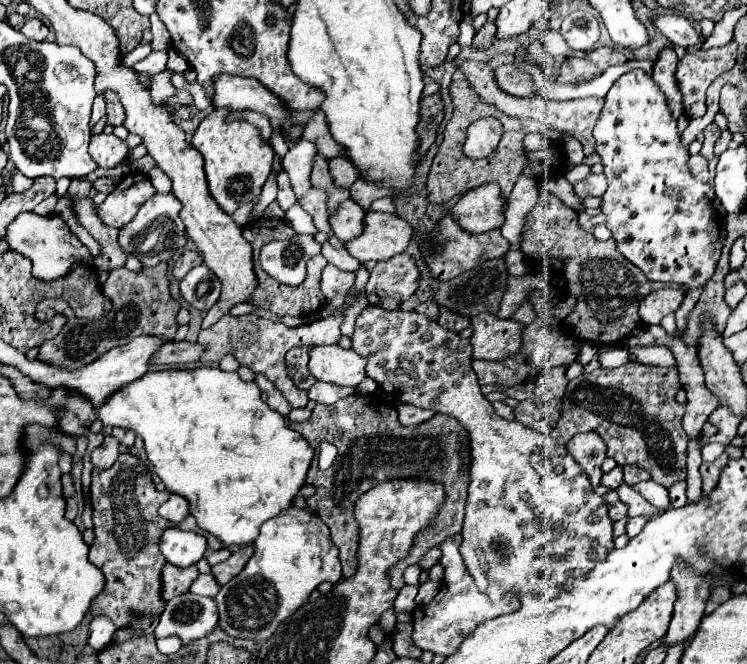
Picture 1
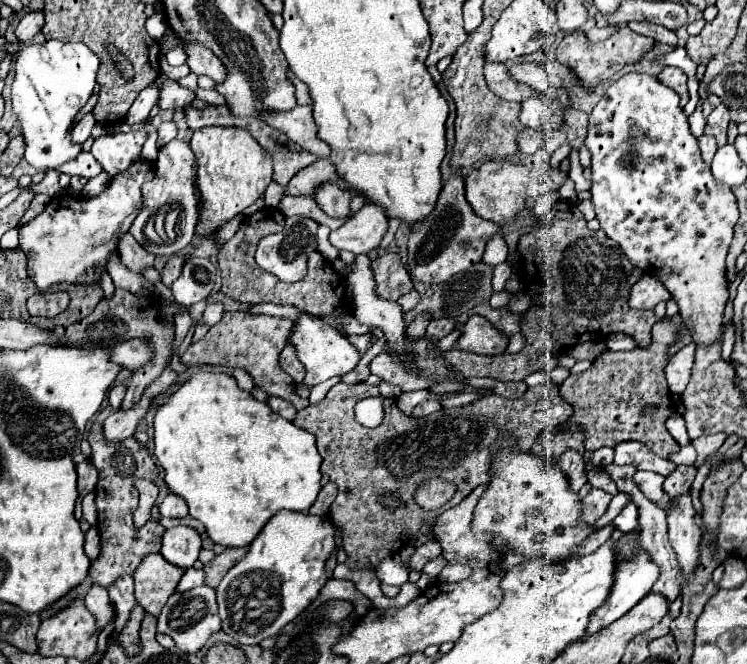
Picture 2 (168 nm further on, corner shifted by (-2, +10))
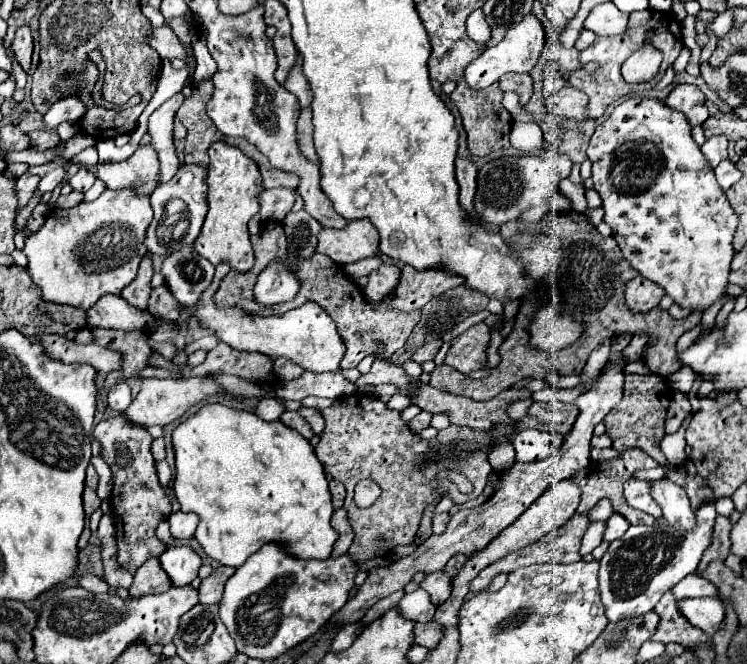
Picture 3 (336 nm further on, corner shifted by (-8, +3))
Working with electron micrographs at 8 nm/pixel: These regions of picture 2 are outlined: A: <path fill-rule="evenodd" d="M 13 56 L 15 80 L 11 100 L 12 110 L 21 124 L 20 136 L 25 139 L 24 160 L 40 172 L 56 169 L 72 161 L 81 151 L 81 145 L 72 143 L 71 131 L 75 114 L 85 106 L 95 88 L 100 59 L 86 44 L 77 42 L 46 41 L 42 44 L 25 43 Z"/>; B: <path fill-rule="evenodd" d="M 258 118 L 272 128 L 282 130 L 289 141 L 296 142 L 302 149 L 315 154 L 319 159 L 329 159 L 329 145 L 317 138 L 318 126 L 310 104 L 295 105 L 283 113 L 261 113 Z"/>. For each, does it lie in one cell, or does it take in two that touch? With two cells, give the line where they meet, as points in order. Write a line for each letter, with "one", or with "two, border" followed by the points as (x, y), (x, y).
A: one
B: one

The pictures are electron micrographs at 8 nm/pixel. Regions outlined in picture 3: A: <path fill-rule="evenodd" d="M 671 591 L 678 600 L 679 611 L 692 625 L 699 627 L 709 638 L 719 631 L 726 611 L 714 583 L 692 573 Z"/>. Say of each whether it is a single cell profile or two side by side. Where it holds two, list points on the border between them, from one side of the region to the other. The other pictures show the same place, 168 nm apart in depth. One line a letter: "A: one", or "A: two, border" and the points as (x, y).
A: two, border (719, 598), (699, 596), (684, 597), (678, 600)

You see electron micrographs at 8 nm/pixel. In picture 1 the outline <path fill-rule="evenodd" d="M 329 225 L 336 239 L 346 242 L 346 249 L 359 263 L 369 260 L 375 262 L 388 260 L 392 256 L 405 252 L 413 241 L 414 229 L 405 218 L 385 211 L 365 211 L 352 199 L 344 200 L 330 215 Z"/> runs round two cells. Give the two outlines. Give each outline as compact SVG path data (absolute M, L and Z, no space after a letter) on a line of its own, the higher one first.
M344 200L339 208L330 215L329 225L336 239L348 241L361 236L364 230L365 209L354 200Z
M366 211L361 236L348 241L346 249L359 263L384 261L405 252L413 233L409 222L399 214Z

